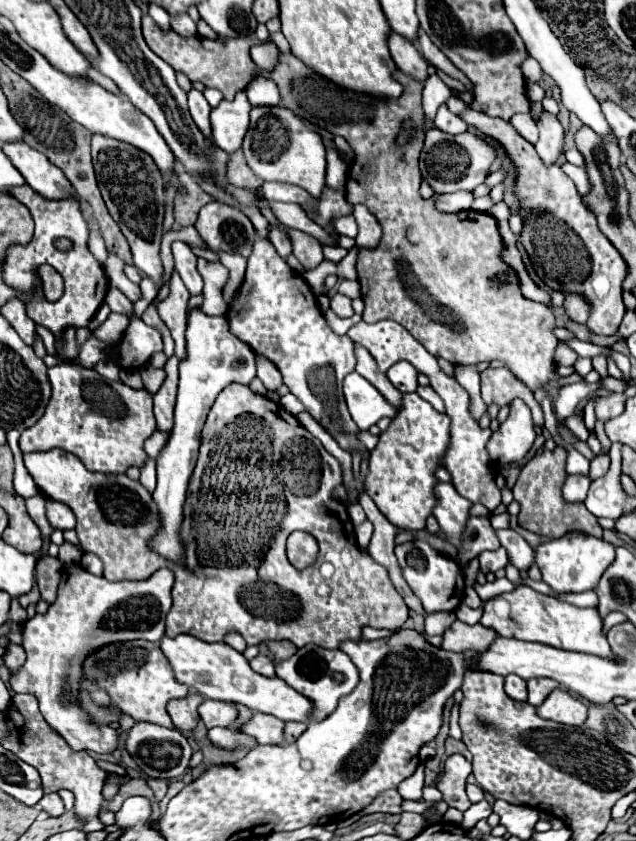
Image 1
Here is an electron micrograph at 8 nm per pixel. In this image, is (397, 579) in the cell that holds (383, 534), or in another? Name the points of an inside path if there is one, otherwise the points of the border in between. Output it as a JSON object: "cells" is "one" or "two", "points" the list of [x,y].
{"cells":"one","points":[[389,556]]}

